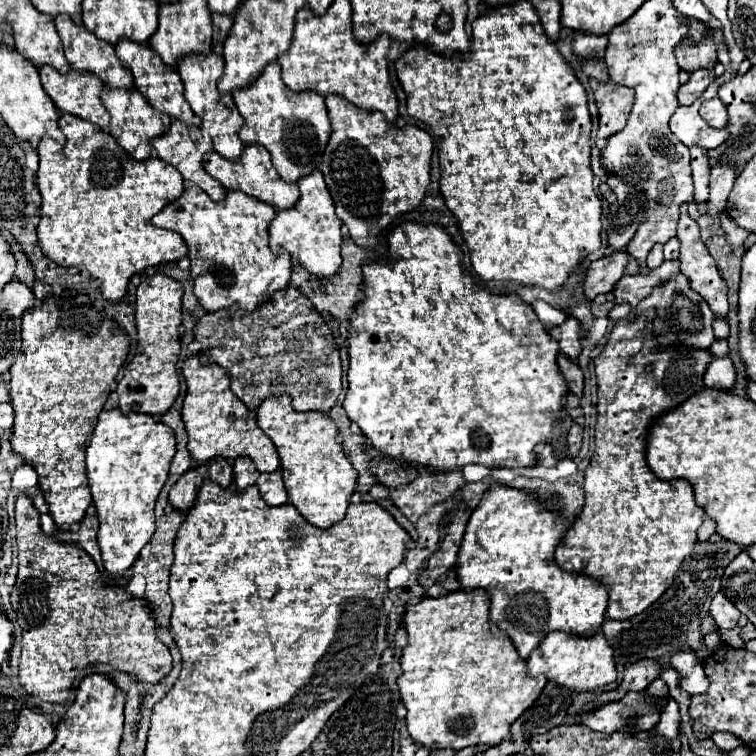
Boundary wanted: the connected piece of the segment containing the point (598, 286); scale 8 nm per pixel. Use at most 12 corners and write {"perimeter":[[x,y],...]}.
{"perimeter":[[627,252],[591,262],[585,298],[611,292],[623,276]]}

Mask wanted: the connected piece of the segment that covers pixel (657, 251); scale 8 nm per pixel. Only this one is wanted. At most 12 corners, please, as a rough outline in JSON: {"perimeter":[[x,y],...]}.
{"perimeter":[[655,244],[647,256],[647,266],[661,266],[663,246]]}

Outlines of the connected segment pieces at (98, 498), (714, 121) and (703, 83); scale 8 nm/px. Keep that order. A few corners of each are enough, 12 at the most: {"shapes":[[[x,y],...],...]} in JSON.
{"shapes":[[[103,410],[87,448],[111,576],[155,532],[175,456],[155,416]],[[719,98],[703,100],[699,112],[711,128],[727,126],[727,110]],[[703,70],[679,86],[679,104],[693,104],[713,76]]]}

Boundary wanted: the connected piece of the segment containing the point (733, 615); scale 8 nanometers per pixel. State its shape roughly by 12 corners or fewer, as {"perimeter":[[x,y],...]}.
{"perimeter":[[719,592],[711,616],[721,630],[737,626],[741,612]]}

